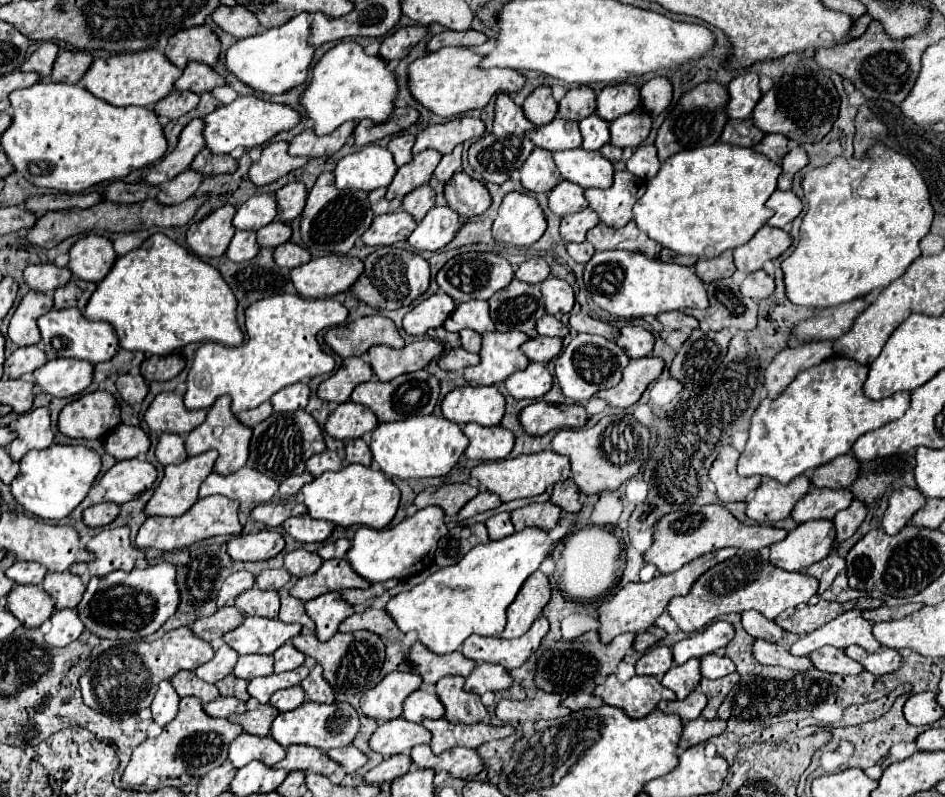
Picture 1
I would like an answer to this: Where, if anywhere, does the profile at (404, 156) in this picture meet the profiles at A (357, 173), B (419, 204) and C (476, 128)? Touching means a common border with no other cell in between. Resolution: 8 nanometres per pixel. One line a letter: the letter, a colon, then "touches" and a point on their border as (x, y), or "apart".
A: touches (392, 156)
B: apart
C: touches (412, 146)

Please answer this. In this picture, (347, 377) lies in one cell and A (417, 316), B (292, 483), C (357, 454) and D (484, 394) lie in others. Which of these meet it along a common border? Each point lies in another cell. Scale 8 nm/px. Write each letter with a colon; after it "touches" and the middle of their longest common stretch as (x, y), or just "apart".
A: apart
B: apart
C: apart
D: apart

